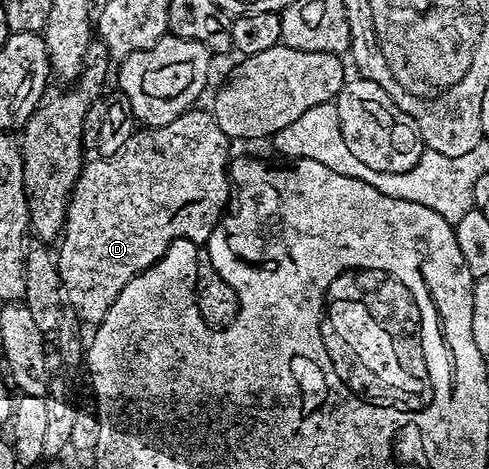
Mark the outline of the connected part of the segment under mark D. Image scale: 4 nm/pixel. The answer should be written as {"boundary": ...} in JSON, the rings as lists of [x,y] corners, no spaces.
{"boundary":[[[196,106],[166,126],[137,131],[118,155],[89,159],[85,163],[72,192],[64,235],[58,244],[65,297],[85,325],[95,326],[104,320],[126,282],[142,274],[151,264],[157,264],[174,241],[192,240],[197,246],[203,245],[203,240],[204,243],[211,241],[212,232],[229,207],[228,147],[229,138],[211,111],[204,109],[203,112]]]}

